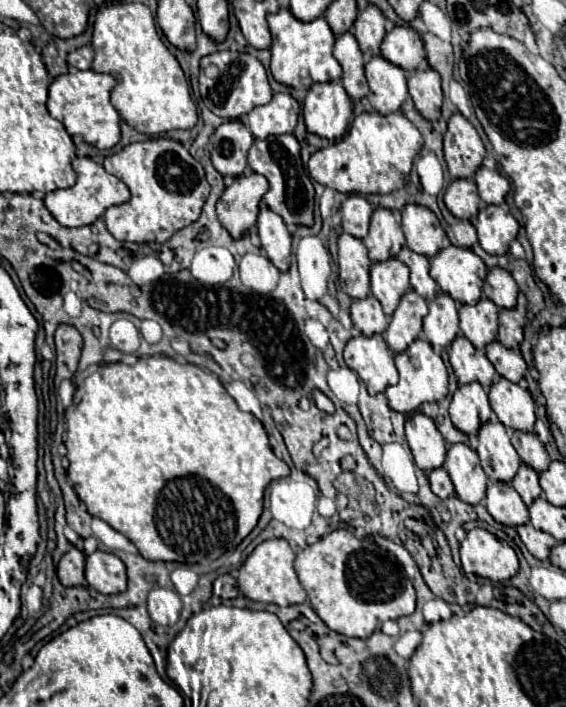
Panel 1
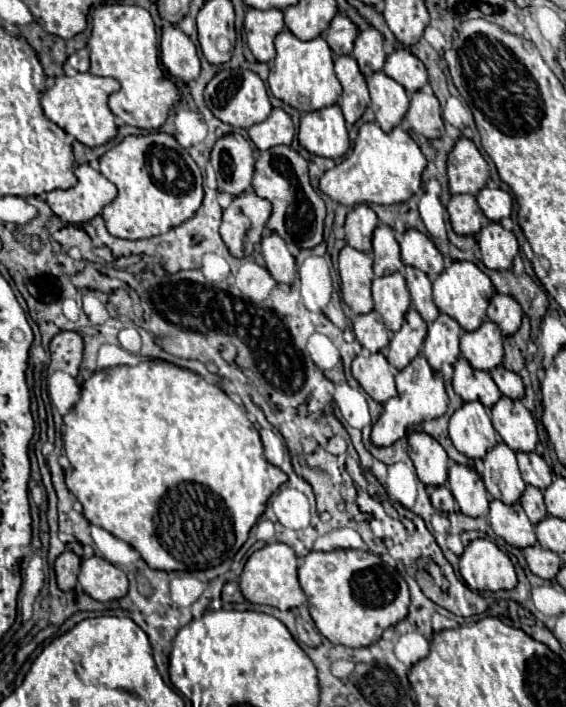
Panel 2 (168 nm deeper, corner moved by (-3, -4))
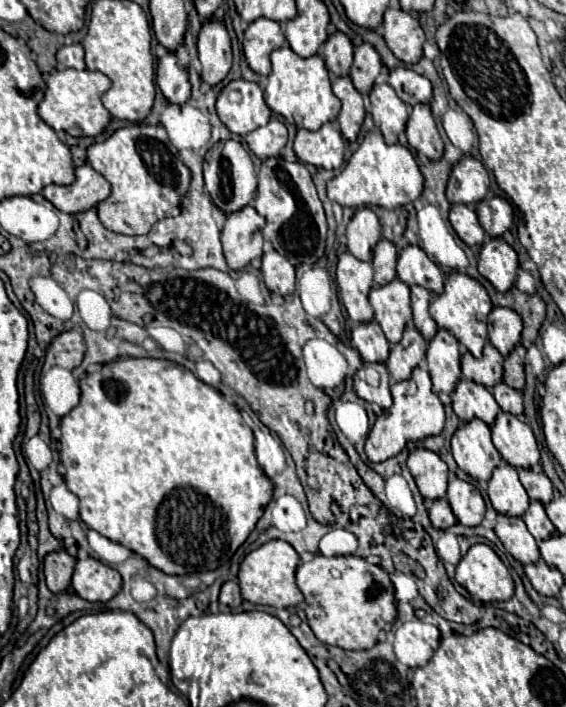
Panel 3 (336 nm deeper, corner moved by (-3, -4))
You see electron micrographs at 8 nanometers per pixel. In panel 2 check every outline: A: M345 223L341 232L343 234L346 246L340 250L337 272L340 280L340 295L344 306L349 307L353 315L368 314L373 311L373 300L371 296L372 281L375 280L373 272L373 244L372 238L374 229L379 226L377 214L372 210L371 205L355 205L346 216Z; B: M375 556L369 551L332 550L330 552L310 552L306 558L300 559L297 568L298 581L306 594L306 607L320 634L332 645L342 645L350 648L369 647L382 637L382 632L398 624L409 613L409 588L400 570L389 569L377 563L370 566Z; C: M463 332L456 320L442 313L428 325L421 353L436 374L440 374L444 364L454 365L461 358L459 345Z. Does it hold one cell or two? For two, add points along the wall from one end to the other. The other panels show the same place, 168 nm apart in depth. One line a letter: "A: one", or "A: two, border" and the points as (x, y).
A: two, border (347, 245), (349, 244), (360, 251), (371, 254)
B: one
C: one

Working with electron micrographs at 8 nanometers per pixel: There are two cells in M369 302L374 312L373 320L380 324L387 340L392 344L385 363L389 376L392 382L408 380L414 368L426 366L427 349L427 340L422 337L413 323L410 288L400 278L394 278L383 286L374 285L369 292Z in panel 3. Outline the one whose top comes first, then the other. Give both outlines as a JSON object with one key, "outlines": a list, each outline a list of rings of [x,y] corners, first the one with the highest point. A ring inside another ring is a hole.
{"outlines":[[[[400,278],[383,286],[374,285],[369,292],[369,302],[374,316],[391,344],[402,339],[408,321],[413,321],[410,288]]],[[[408,321],[402,339],[392,344],[387,366],[392,382],[408,380],[414,368],[426,366],[427,340],[416,329],[413,321]]]]}

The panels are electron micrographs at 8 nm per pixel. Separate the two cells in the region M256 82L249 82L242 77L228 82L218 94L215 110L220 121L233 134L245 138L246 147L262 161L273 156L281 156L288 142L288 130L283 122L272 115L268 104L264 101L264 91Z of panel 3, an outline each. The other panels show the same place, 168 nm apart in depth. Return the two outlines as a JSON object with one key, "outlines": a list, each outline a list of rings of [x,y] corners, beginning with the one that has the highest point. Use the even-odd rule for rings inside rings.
{"outlines":[[[[241,77],[228,82],[221,89],[215,110],[231,133],[245,137],[270,121],[273,115],[264,101],[264,91],[260,88],[256,82]]],[[[274,115],[265,126],[246,134],[246,147],[262,161],[273,156],[281,156],[288,142],[288,130]]]]}

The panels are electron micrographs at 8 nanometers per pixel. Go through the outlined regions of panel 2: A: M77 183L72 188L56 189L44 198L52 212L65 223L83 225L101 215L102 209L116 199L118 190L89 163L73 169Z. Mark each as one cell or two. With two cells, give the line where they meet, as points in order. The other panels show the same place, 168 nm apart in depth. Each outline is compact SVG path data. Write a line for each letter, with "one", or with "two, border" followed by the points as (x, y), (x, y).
A: one

